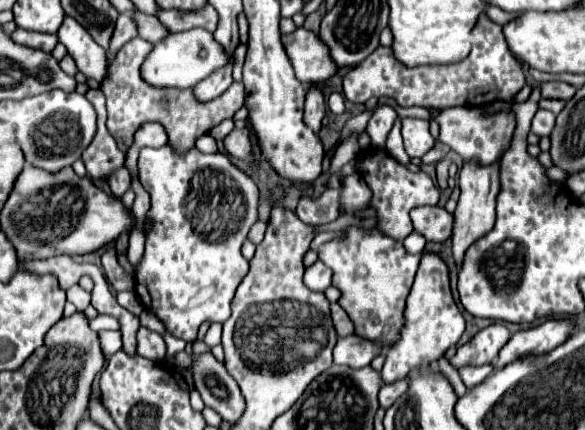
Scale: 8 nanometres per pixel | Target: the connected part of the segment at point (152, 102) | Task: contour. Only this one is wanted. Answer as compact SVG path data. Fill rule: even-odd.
M141 37L131 39L125 47L119 49L113 63L109 65L107 77L101 81L101 91L107 97L107 113L109 113L107 129L115 137L115 141L123 153L127 153L127 149L133 143L133 133L145 121L159 121L161 125L165 125L165 129L169 133L169 143L175 145L175 149L185 151L185 149L193 147L193 143L199 135L209 133L209 129L213 125L221 123L223 119L231 119L233 113L243 107L243 95L245 95L243 83L233 83L223 95L219 95L217 99L211 99L207 103L199 103L193 97L191 89L185 89L185 91L155 89L155 87L147 85L141 79L139 67L143 63L143 59L149 55L151 47L153 45L149 41L143 41Z

